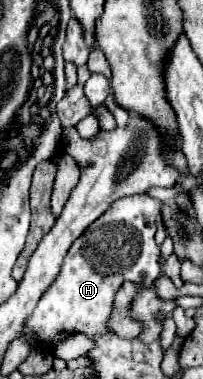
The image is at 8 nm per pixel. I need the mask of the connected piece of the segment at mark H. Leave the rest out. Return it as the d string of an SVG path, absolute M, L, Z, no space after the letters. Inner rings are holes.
M130 195L118 199L92 227L72 243L64 257L62 271L40 297L34 313L24 321L24 341L52 341L56 347L70 335L86 335L98 339L110 333L110 315L114 309L114 297L122 283L132 281L140 285L138 295L130 303L130 319L142 325L138 339L142 343L158 341L162 333L162 319L172 313L174 303L164 301L156 295L156 279L160 277L160 251L154 243L156 215L160 213L160 201L150 195Z

